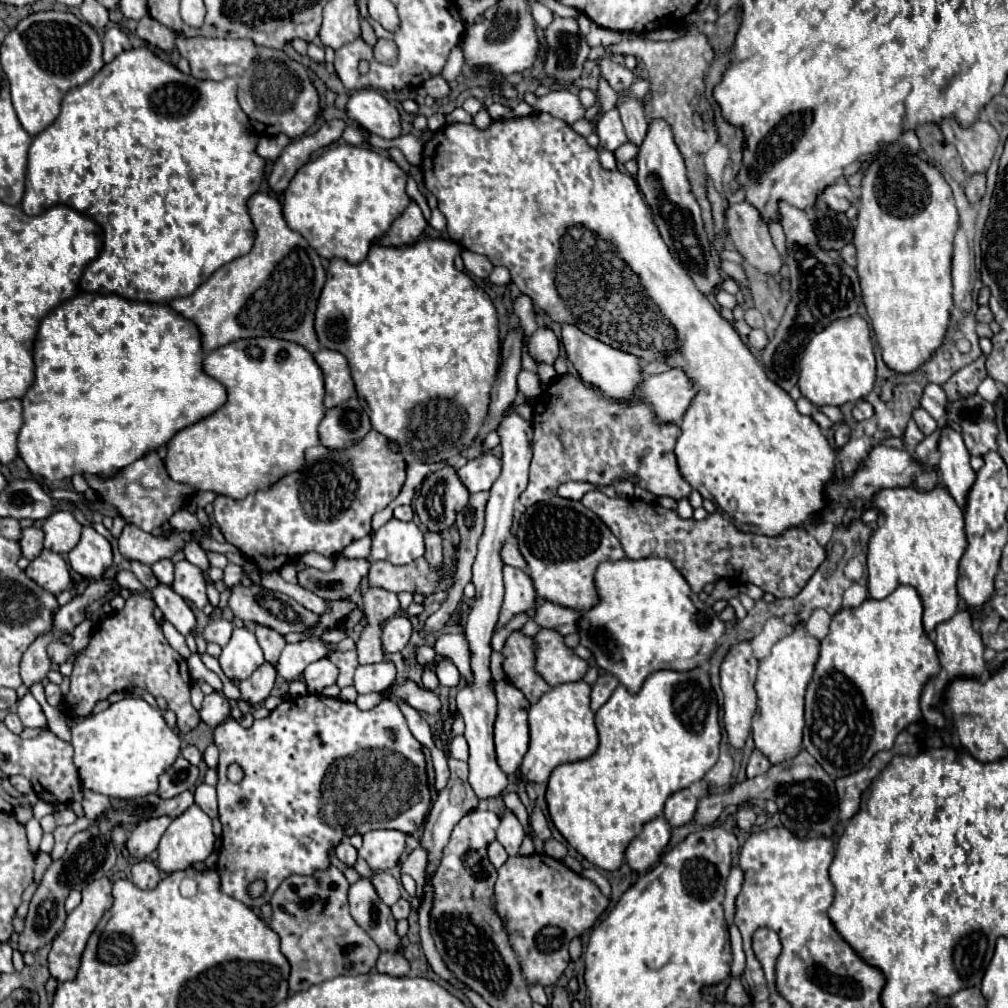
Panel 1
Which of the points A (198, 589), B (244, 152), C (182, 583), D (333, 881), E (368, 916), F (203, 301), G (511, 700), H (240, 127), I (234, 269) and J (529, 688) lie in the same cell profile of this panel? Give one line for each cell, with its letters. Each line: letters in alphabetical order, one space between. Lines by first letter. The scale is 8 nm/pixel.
A C
B H
D
E
F I
G
J

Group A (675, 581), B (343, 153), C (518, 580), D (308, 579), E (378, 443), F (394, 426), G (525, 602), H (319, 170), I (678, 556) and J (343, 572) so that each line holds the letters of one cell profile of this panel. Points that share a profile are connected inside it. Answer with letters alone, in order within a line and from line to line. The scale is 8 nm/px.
A
B H
C G
D J
E
F
I

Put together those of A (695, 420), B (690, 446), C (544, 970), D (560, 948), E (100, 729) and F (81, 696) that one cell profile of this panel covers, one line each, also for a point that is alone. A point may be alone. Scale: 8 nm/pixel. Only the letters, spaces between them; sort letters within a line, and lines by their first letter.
A B
C D
E
F

